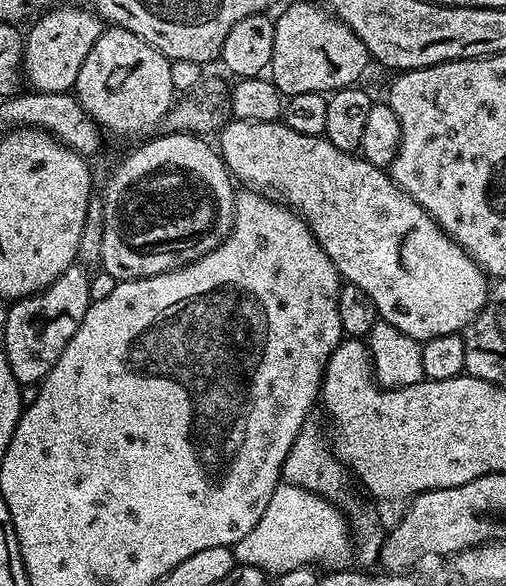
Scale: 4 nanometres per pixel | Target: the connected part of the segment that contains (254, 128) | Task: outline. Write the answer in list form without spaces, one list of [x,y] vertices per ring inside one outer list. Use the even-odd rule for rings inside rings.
[[[232,118],[219,128],[217,138],[219,138],[217,150],[223,156],[223,164],[226,165],[232,176],[240,184],[243,182],[242,186],[244,188],[254,189],[268,197],[274,197],[278,202],[296,211],[310,225],[316,241],[321,245],[321,249],[325,249],[329,261],[333,261],[333,265],[339,271],[340,276],[346,282],[357,285],[357,289],[365,289],[365,293],[369,293],[369,298],[372,299],[382,322],[401,329],[401,333],[409,333],[409,337],[426,341],[433,337],[458,335],[466,331],[469,324],[477,317],[477,313],[481,313],[489,290],[488,276],[467,256],[465,249],[461,249],[461,245],[457,245],[439,228],[432,215],[425,209],[421,209],[421,205],[417,205],[417,201],[413,201],[413,197],[409,197],[409,193],[405,193],[391,180],[390,174],[384,168],[373,165],[368,159],[362,158],[358,154],[337,149],[337,145],[333,145],[322,135],[297,133],[297,129],[289,129],[286,123],[282,121],[254,123],[253,121],[241,121]]]

